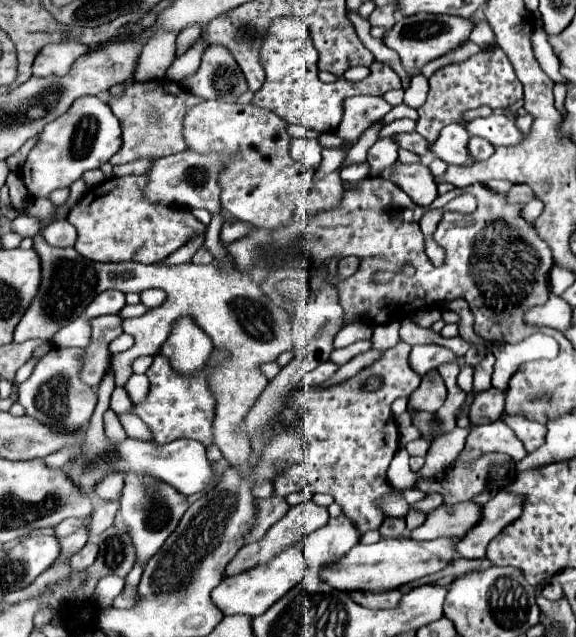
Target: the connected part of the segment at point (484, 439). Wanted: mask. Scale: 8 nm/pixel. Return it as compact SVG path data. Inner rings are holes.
M499 419L489 425L473 427L471 433L467 435L467 443L461 457L473 459L483 453L503 453L511 457L513 463L519 463L519 459L525 457L525 447L515 437L515 433Z

